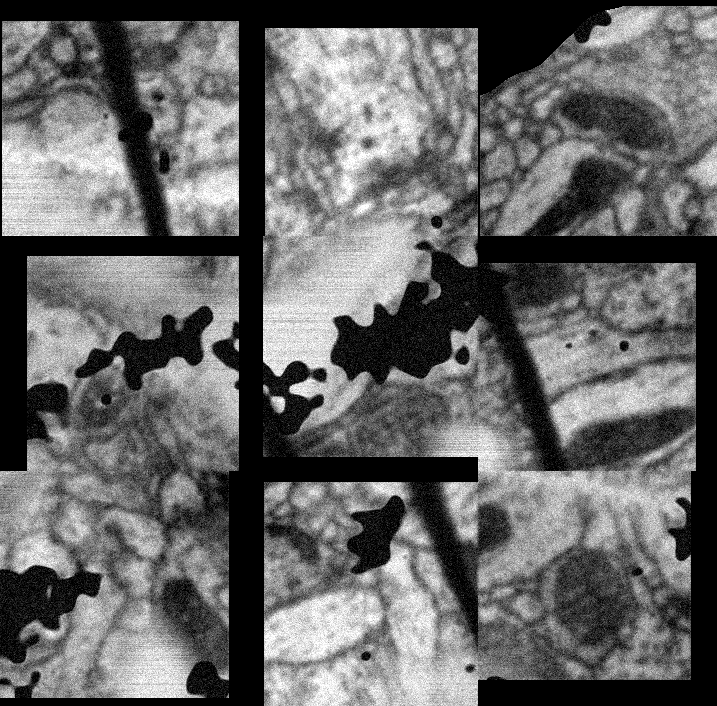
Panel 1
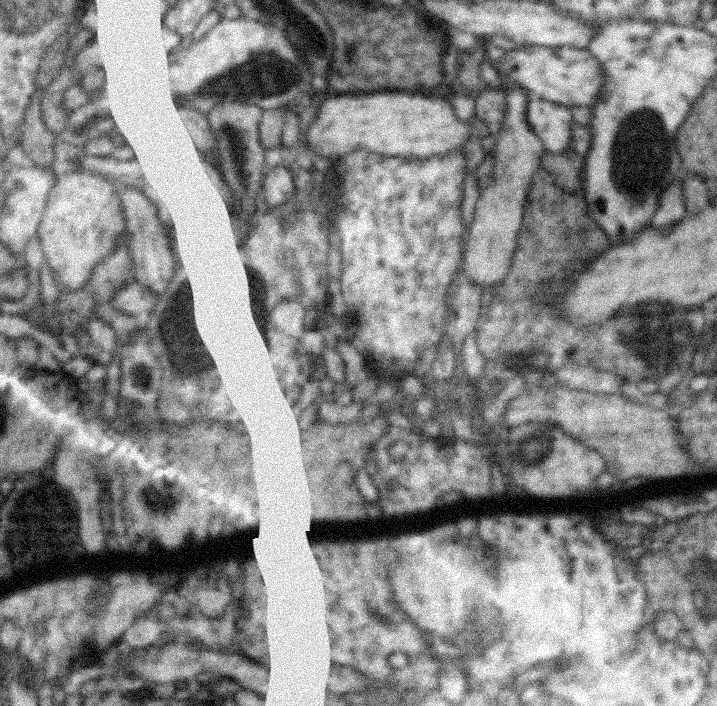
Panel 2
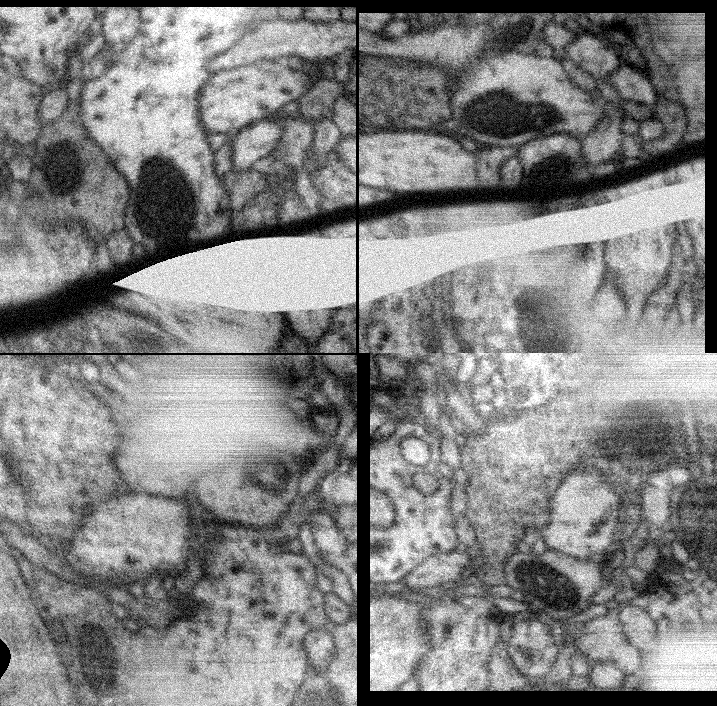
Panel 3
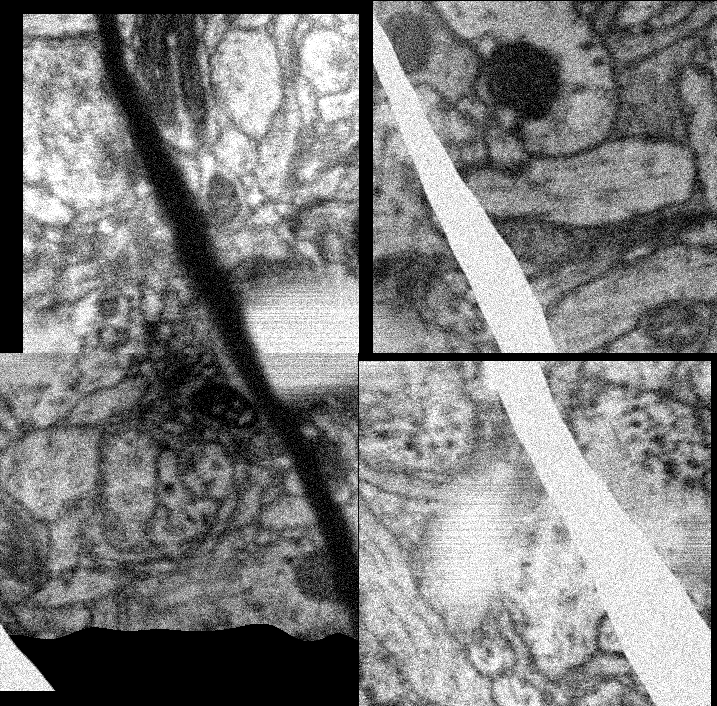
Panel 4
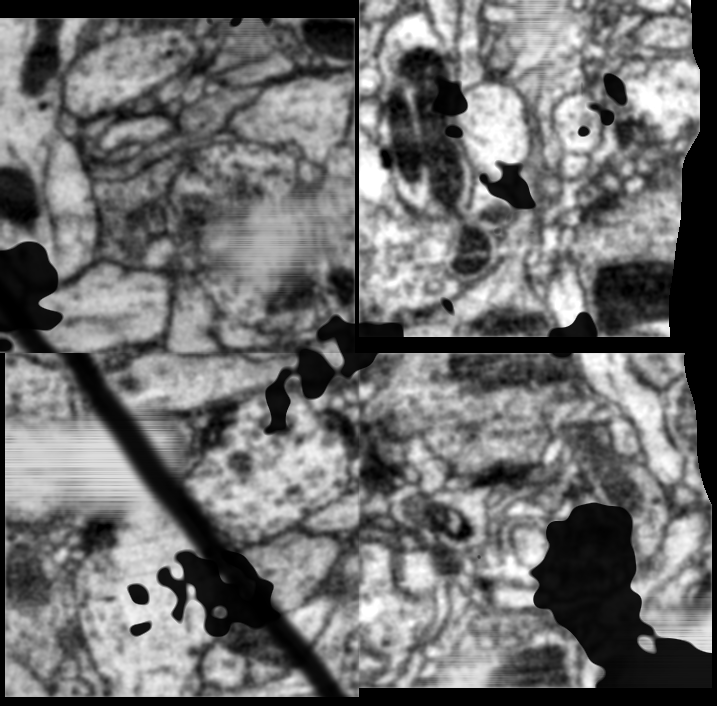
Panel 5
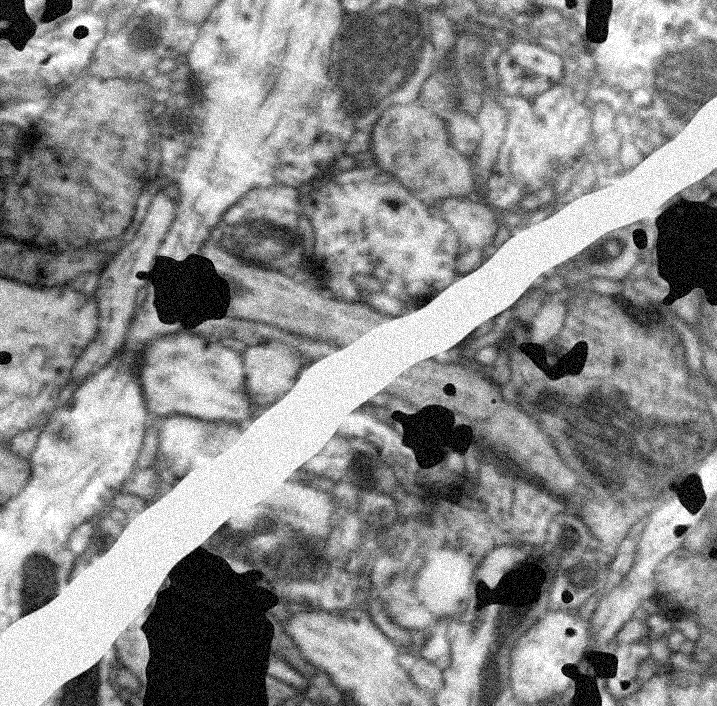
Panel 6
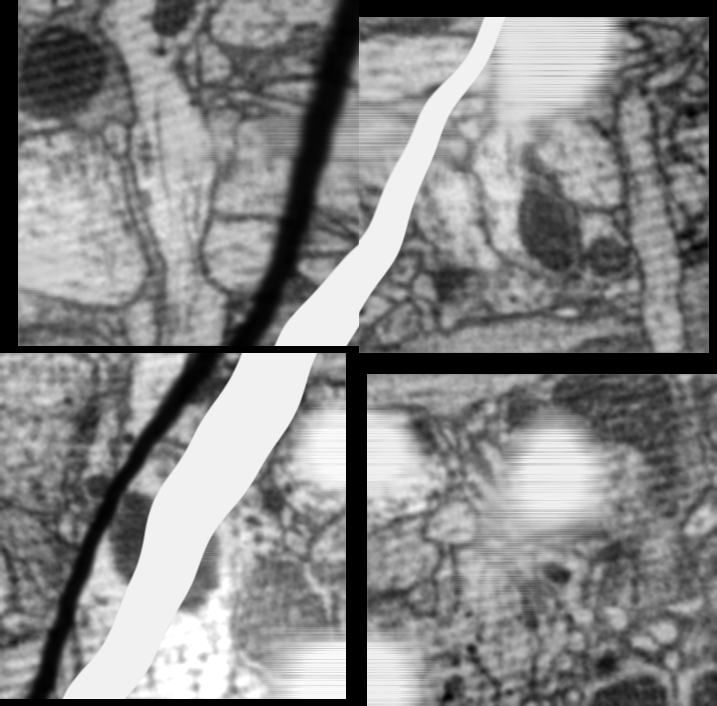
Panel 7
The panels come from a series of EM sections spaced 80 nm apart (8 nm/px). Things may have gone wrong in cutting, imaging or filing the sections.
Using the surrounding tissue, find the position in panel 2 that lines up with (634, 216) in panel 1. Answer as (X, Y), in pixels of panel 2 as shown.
(279, 128)

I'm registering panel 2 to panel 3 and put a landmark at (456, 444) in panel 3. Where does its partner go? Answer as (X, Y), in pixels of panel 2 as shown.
(357, 441)

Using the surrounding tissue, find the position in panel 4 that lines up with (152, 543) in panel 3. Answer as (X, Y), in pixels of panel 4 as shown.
(495, 446)

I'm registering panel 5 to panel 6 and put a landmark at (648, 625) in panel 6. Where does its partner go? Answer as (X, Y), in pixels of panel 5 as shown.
(585, 177)

